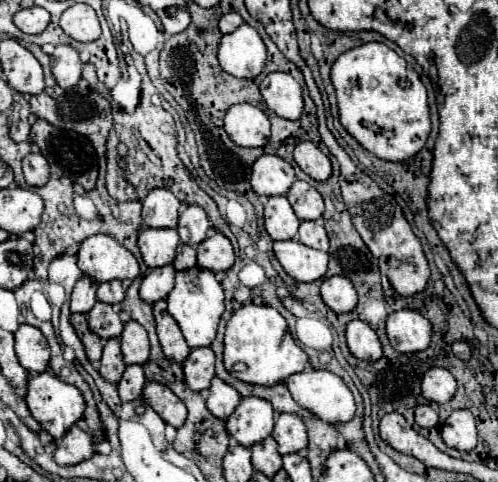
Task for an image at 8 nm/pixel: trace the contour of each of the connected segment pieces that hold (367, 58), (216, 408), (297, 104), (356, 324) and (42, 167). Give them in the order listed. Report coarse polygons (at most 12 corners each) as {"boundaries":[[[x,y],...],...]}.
{"boundaries":[[[382,42],[336,58],[340,124],[382,160],[430,134],[426,88]],[[212,378],[206,406],[226,420],[240,404],[230,384]],[[270,72],[260,82],[268,110],[298,120],[302,88],[286,72]],[[362,320],[346,326],[352,356],[366,362],[382,358],[376,332]],[[28,154],[22,162],[28,186],[44,186],[50,168],[42,154]]]}

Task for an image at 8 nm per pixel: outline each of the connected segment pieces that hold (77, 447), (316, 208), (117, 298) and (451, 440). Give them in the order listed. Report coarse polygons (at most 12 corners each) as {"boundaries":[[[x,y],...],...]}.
{"boundaries":[[[72,426],[56,442],[60,466],[78,464],[94,454],[94,442]],[[296,180],[288,190],[294,214],[320,218],[324,200],[308,182]],[[120,280],[102,282],[96,292],[100,302],[118,304],[124,300]],[[456,410],[440,428],[446,446],[470,452],[476,422],[470,410]]]}

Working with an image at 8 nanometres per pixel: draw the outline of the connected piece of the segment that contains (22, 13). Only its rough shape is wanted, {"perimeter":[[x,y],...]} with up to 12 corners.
{"perimeter":[[44,8],[18,10],[12,20],[26,34],[40,34],[50,22]]}

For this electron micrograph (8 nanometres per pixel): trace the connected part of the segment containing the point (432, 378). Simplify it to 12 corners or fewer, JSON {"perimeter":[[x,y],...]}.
{"perimeter":[[446,368],[422,376],[422,396],[444,404],[456,394],[456,380]]}

